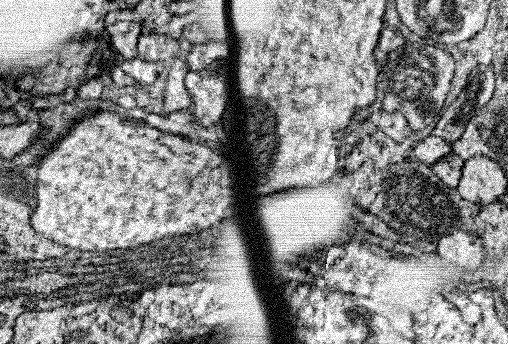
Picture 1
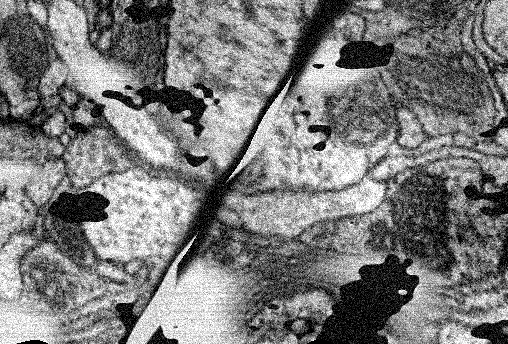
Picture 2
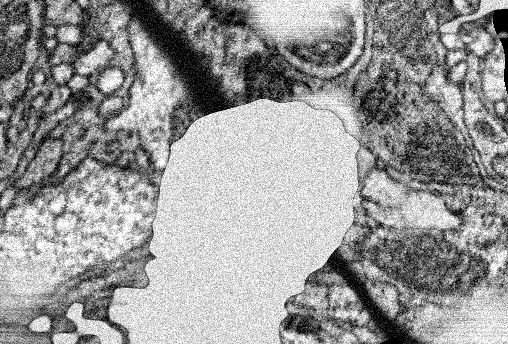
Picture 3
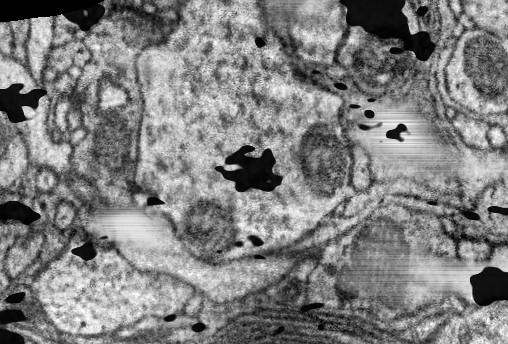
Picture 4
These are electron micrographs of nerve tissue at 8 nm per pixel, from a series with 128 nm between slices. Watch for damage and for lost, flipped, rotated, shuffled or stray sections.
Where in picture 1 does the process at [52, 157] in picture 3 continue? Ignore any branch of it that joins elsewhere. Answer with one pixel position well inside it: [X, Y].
[209, 91]

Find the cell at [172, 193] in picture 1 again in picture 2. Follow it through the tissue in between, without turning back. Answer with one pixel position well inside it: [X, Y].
[128, 218]

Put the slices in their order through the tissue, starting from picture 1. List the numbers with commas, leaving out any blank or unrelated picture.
1, 3, 4, 2

